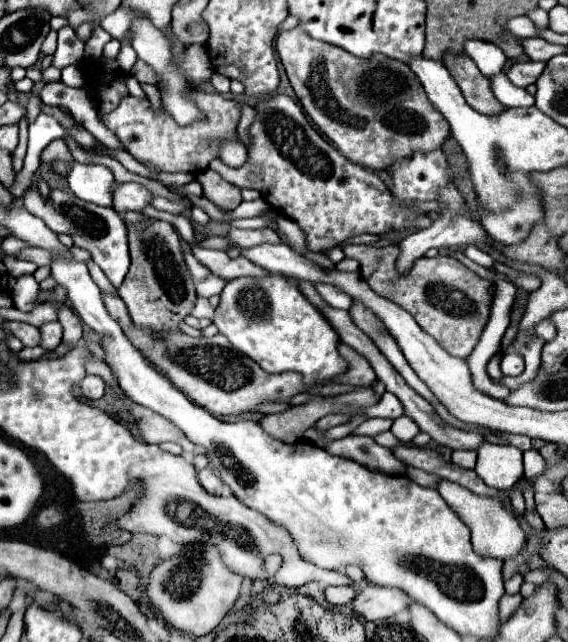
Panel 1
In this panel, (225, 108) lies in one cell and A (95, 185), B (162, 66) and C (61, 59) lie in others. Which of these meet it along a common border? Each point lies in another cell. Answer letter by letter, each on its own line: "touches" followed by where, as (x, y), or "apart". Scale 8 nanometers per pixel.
A: apart
B: touches (191, 102)
C: apart

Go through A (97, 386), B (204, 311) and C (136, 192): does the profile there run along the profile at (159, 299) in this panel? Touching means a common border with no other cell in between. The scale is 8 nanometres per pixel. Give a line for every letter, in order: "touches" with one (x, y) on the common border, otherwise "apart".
A: apart
B: touches (193, 307)
C: touches (131, 210)

